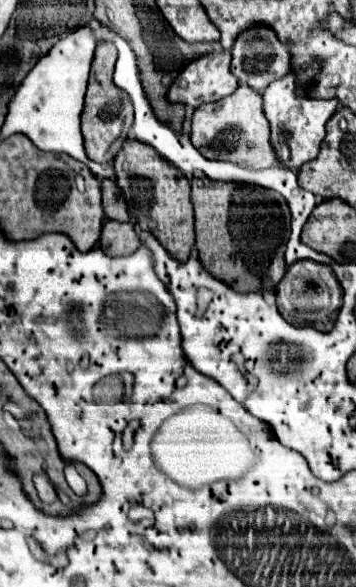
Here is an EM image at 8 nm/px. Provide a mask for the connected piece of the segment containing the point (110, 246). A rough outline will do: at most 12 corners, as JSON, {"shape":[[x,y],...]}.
{"shape":[[105,220],[99,246],[127,256],[141,246],[135,224]]}

